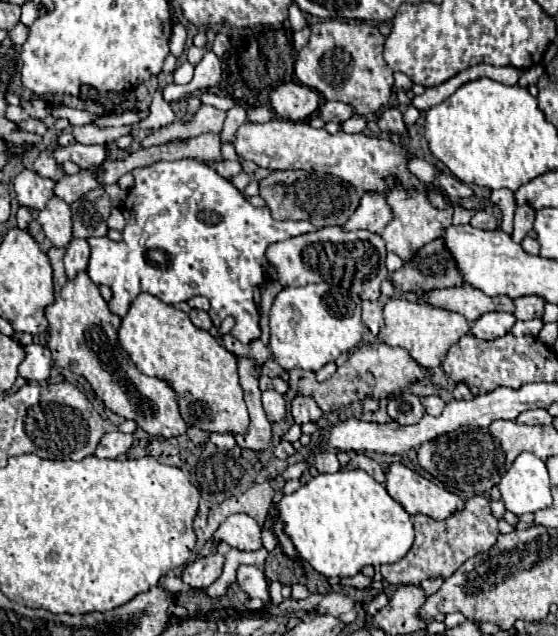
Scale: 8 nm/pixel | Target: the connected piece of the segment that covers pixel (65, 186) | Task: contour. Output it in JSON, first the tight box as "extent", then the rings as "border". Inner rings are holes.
{"extent":[55,170,99,204],"border":[[[87,170],[75,174],[75,176],[63,176],[57,184],[55,184],[55,194],[59,198],[63,198],[65,202],[73,204],[77,198],[81,198],[83,194],[87,194],[89,190],[97,188],[99,182],[93,178],[93,174]]]}

